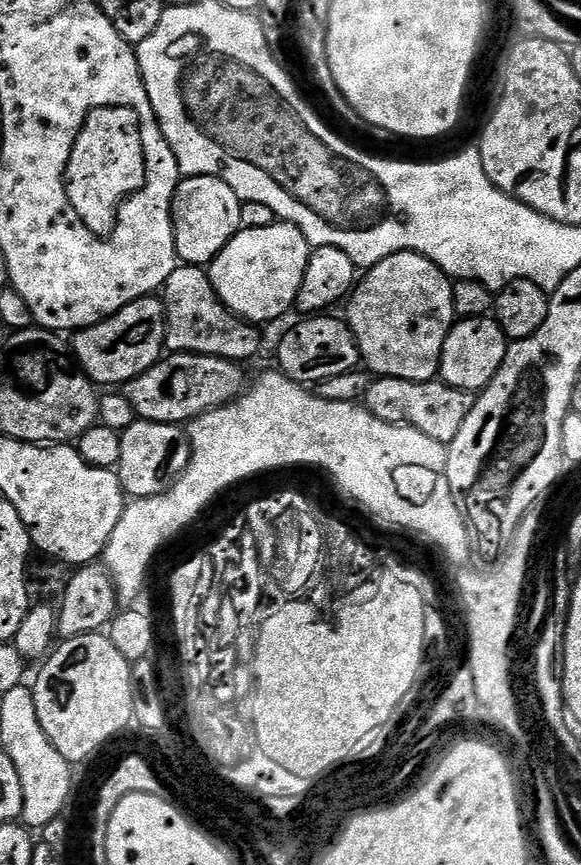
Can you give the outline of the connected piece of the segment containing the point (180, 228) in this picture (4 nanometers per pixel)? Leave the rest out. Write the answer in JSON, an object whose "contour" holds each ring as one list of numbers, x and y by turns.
{"contour":[[185,176,172,203,172,225,177,257,188,266,207,266,242,227,242,202,222,178]]}

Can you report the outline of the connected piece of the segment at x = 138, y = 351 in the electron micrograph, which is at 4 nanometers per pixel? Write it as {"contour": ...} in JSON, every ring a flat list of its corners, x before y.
{"contour":[[155,295,143,296,89,328,82,328,70,340,70,351,77,364,97,386,123,386,138,374,150,370,165,351,164,301]]}

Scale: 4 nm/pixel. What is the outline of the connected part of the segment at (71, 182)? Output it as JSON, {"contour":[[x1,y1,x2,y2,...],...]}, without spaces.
{"contour":[[100,107,92,111,75,139,64,175,67,198,88,232,100,239,110,237,122,203,144,188,146,176,139,114,129,107]]}

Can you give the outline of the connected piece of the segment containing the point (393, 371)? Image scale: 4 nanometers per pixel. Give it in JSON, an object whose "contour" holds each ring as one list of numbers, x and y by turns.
{"contour":[[399,252,382,258,363,273,362,279,347,301,346,323,356,336,363,367,377,377,406,378,410,382,437,379,442,358,442,346,458,317,454,310,453,281,430,258,417,252]]}

